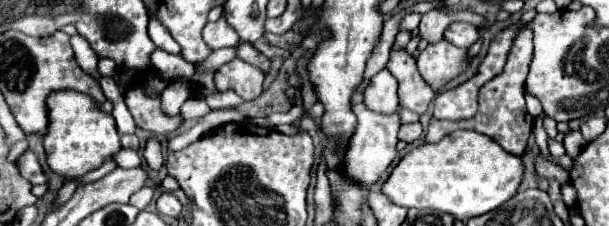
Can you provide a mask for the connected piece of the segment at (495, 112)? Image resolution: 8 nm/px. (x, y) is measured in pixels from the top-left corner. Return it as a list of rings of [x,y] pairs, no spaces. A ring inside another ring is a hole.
[[[522,27],[512,41],[512,49],[508,53],[504,71],[480,89],[480,97],[478,97],[480,109],[478,109],[478,113],[468,121],[440,121],[440,119],[432,117],[428,133],[426,133],[426,141],[438,143],[444,135],[448,135],[456,129],[472,129],[472,131],[478,131],[478,133],[494,139],[508,153],[514,153],[514,155],[524,153],[528,133],[530,133],[532,123],[534,123],[532,117],[528,115],[526,103],[524,103],[524,81],[526,81],[526,75],[528,75],[530,61],[532,61],[532,31],[528,27]]]

